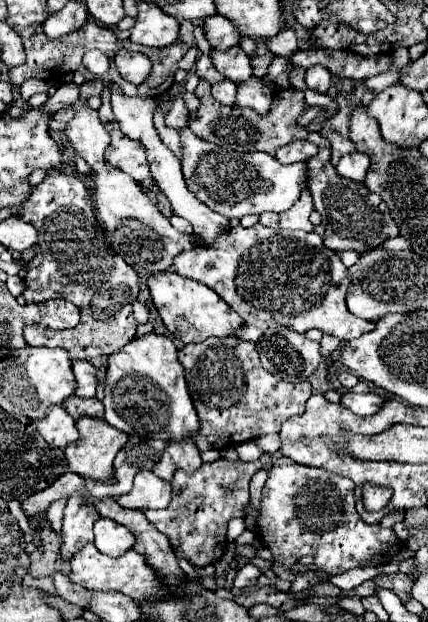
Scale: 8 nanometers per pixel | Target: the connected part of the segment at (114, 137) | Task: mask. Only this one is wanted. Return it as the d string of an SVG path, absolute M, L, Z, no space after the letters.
M103 89L101 101L103 101L103 105L99 107L99 117L111 135L111 145L107 147L109 165L115 165L119 171L131 175L145 191L151 189L155 181L151 177L143 145L139 145L139 141L131 141L129 137L125 137L121 133L121 129L113 117L113 111L111 111L109 89Z

